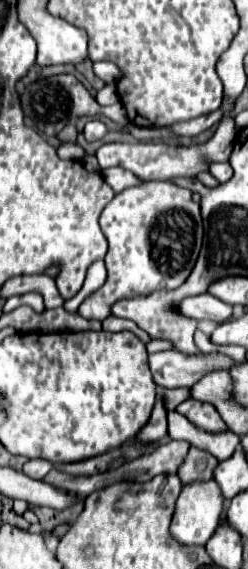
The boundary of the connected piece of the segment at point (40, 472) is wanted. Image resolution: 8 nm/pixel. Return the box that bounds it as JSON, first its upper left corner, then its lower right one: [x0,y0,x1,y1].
[27,458,53,480]

